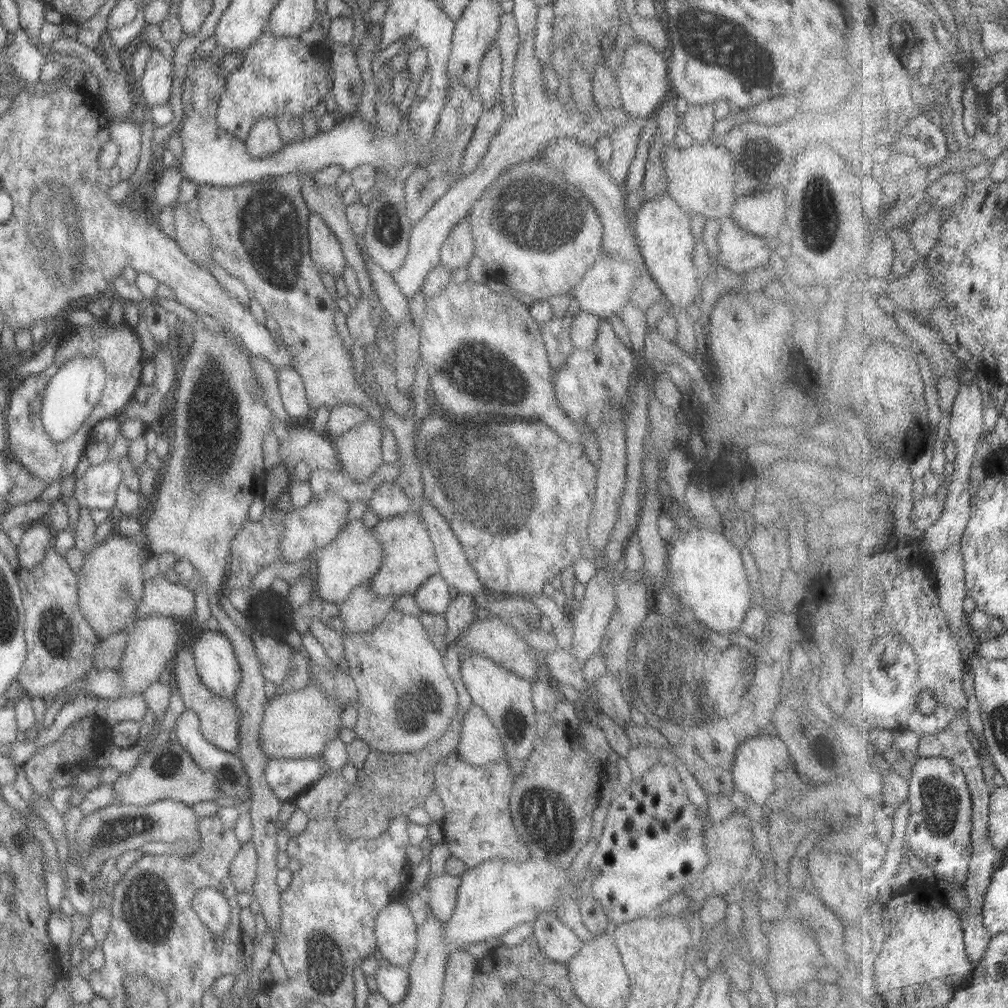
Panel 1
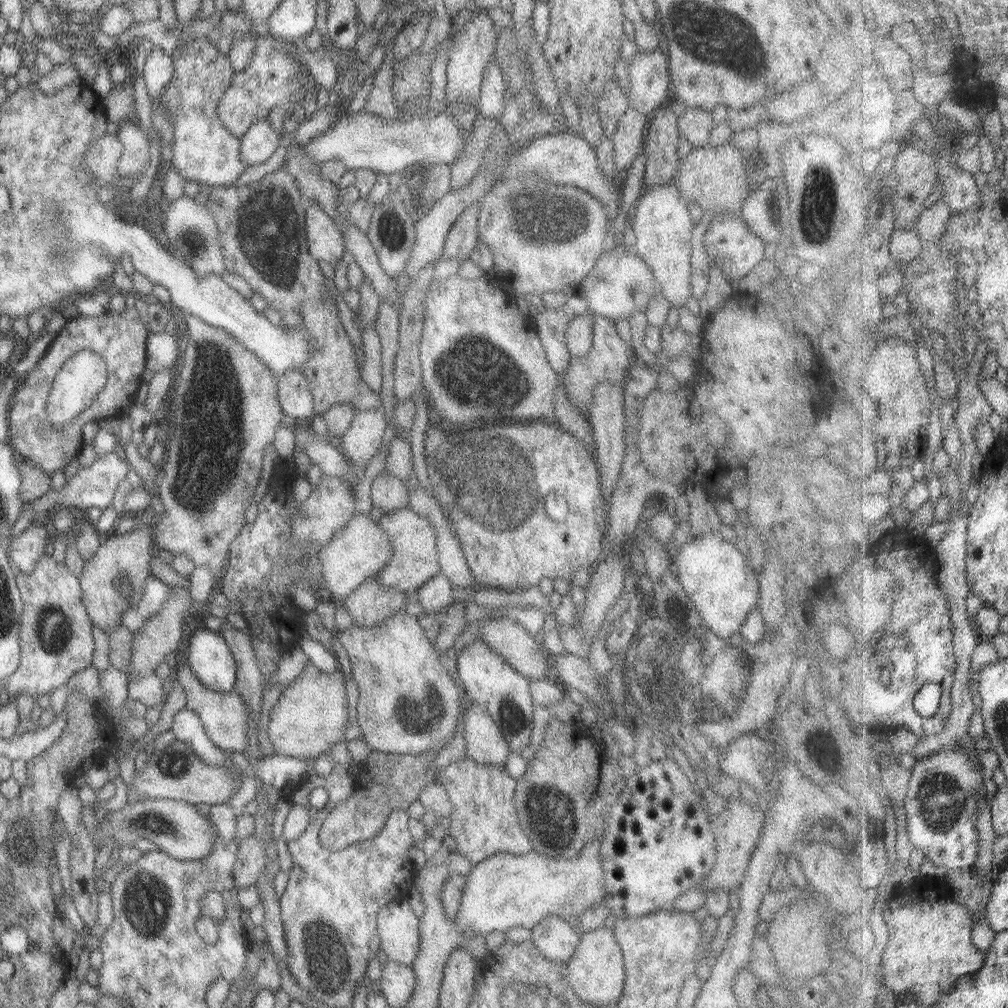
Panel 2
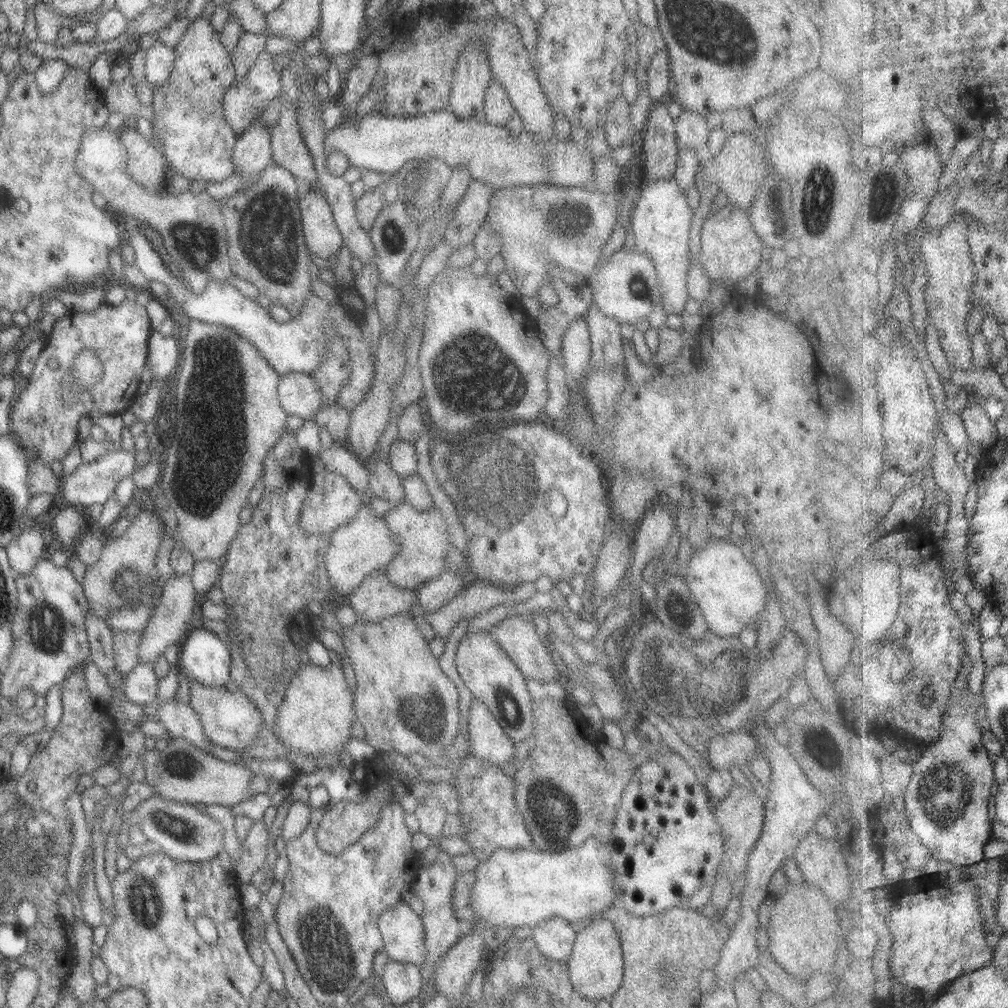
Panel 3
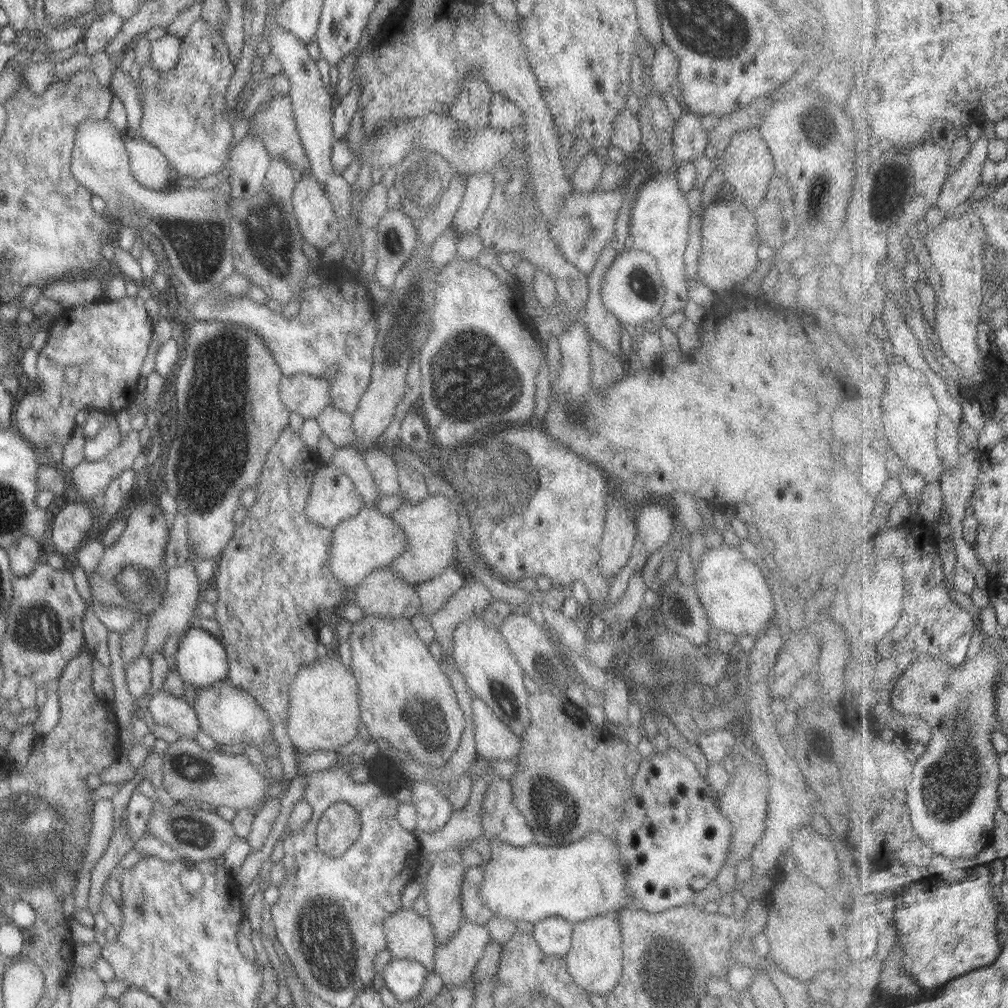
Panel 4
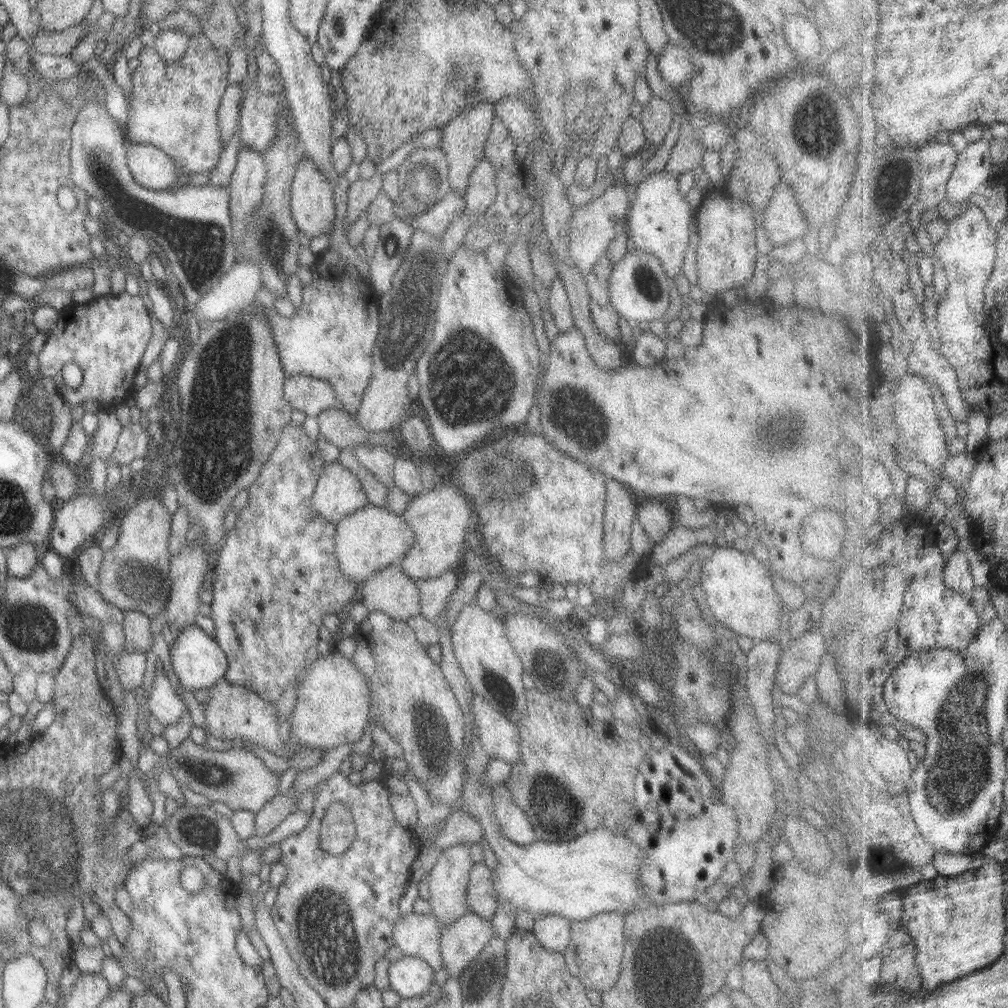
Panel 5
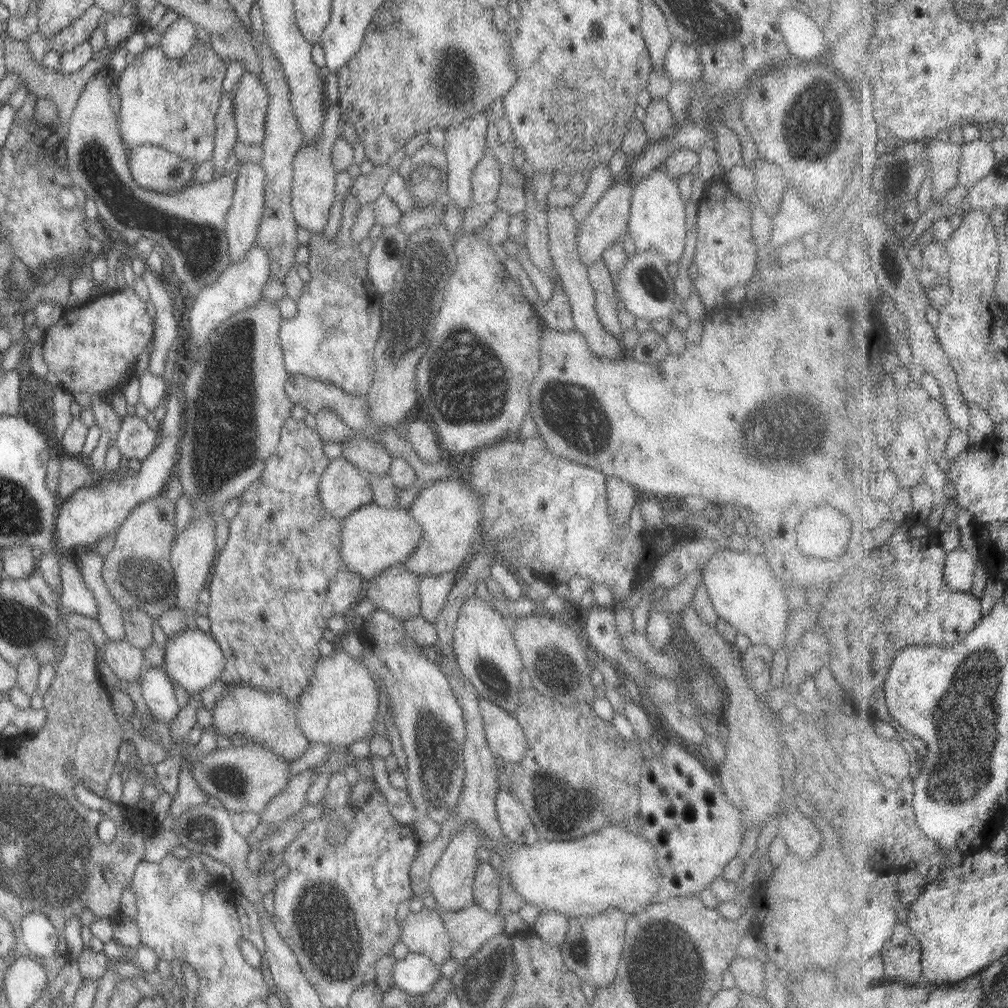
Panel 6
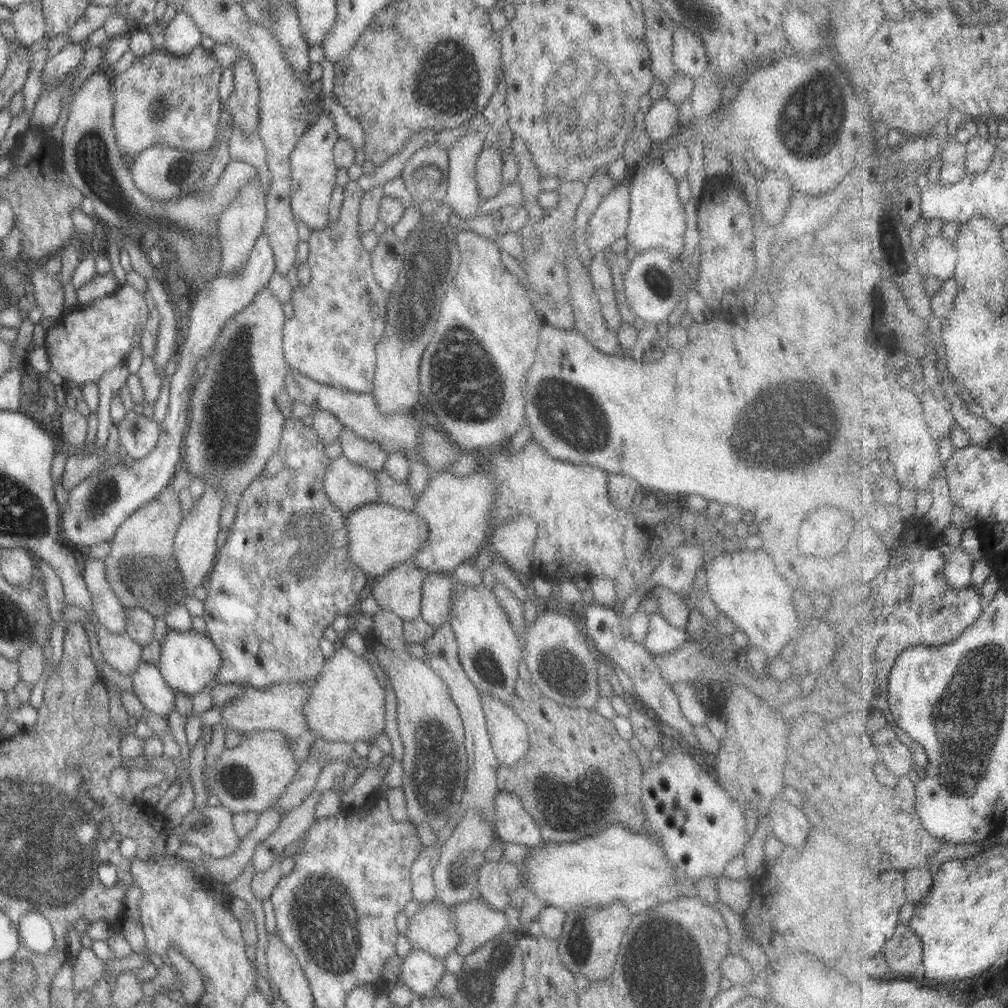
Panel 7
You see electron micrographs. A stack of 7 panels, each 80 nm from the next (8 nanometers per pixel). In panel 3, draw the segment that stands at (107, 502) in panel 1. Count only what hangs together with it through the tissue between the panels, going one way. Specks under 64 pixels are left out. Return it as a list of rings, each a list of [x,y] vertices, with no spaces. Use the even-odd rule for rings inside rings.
[[[120,448],[109,449],[103,455],[97,457],[91,464],[79,464],[71,474],[64,475],[60,480],[57,490],[57,499],[51,498],[51,502],[58,502],[60,506],[91,506],[103,505],[105,500],[114,492],[115,485],[124,476],[129,476],[135,468],[136,451]]]

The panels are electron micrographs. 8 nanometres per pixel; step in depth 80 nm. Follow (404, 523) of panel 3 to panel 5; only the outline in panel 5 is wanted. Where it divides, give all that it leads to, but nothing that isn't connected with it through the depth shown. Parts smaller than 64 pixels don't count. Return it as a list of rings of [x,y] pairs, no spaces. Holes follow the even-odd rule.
[[[445,480],[433,488],[422,490],[417,496],[409,498],[400,516],[413,532],[413,544],[398,563],[405,576],[415,581],[431,579],[442,572],[453,571],[461,564],[460,556],[467,547],[465,530],[473,530],[474,516],[473,509],[455,485]]]

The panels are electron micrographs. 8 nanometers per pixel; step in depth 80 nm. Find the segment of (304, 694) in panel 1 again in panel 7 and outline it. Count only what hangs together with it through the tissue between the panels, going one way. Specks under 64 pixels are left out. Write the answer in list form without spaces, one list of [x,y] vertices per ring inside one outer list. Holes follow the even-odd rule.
[[[336,645],[328,657],[324,657],[321,670],[311,682],[302,704],[307,731],[326,742],[370,743],[383,733],[383,689],[364,655],[356,656],[347,647]]]

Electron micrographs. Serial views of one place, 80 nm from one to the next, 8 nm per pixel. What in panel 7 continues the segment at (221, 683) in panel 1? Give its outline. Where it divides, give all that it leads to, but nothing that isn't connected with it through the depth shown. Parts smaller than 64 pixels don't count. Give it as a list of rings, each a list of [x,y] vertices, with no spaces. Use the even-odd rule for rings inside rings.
[[[167,631],[160,642],[159,661],[156,664],[161,678],[174,692],[182,692],[188,698],[207,687],[220,667],[220,656],[211,640],[204,633],[189,631]]]

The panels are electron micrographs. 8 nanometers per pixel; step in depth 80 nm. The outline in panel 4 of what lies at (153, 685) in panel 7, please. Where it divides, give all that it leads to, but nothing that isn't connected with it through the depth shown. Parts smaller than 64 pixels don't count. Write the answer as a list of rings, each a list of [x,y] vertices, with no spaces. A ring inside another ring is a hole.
[[[158,689],[151,693],[146,709],[153,725],[169,728],[177,733],[177,737],[191,740],[195,737],[198,721],[188,700],[173,697],[163,689]]]

